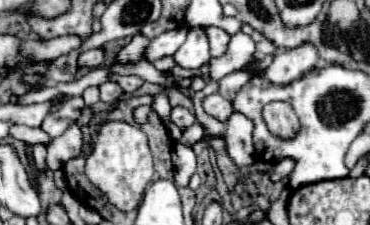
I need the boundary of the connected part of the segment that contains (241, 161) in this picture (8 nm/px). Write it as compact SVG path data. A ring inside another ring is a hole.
M232 112L226 122L226 148L230 160L236 164L238 170L242 167L249 167L255 161L254 122L244 116L242 112Z

